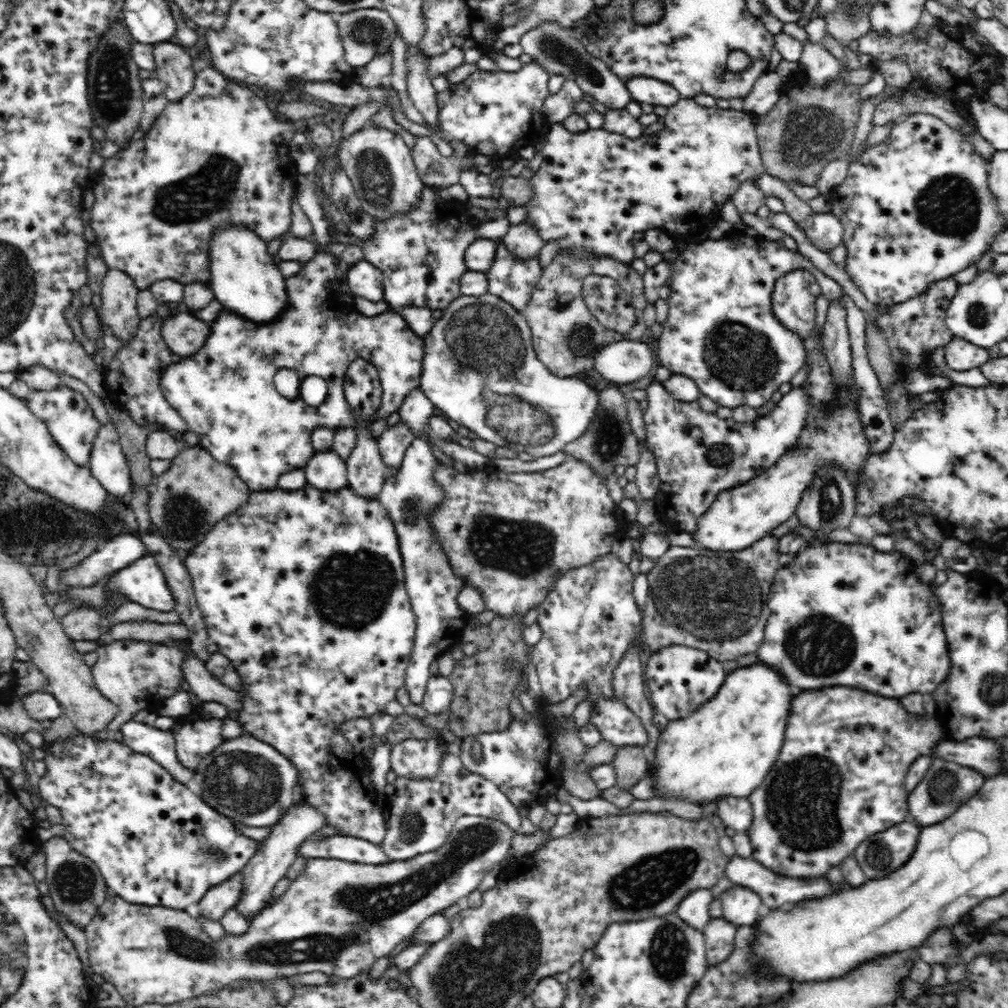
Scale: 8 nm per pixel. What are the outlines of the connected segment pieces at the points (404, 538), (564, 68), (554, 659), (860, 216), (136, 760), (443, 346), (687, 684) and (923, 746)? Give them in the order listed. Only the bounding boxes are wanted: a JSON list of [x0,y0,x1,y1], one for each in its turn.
[[377,436,472,705],[518,22,633,111],[529,553,648,747],[828,113,1006,306],[38,734,261,910],[419,292,599,460],[644,644,727,721],[747,688,944,878]]

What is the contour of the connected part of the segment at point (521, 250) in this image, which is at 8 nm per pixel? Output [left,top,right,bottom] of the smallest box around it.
[502,221,545,260]

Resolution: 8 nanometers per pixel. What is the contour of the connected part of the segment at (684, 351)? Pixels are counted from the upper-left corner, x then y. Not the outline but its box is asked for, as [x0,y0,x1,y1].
[657,229,846,409]

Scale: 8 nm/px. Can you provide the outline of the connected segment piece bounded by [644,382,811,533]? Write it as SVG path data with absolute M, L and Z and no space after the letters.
M660 382L647 386L648 407L644 414L645 446L648 446L656 457L658 479L661 483L656 494L658 496L656 514L660 522L679 531L693 533L697 527L697 520L708 510L716 495L744 483L750 483L755 477L767 472L768 468L775 466L780 456L784 456L784 452L788 452L796 444L802 429L806 426L806 417L811 410L811 399L804 390L806 387L802 386L791 389L770 414L758 416L750 424L740 424L732 417L722 419L716 413L703 412L698 401L683 402L672 398Z

